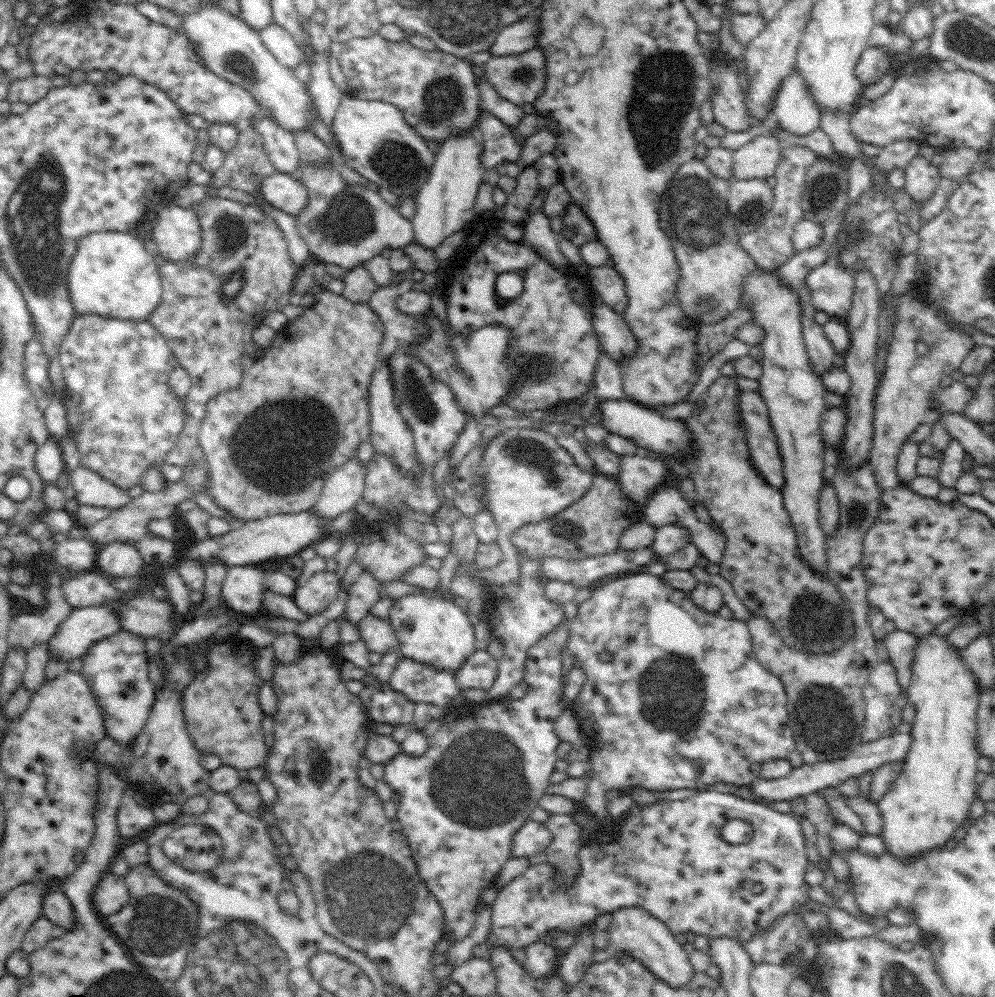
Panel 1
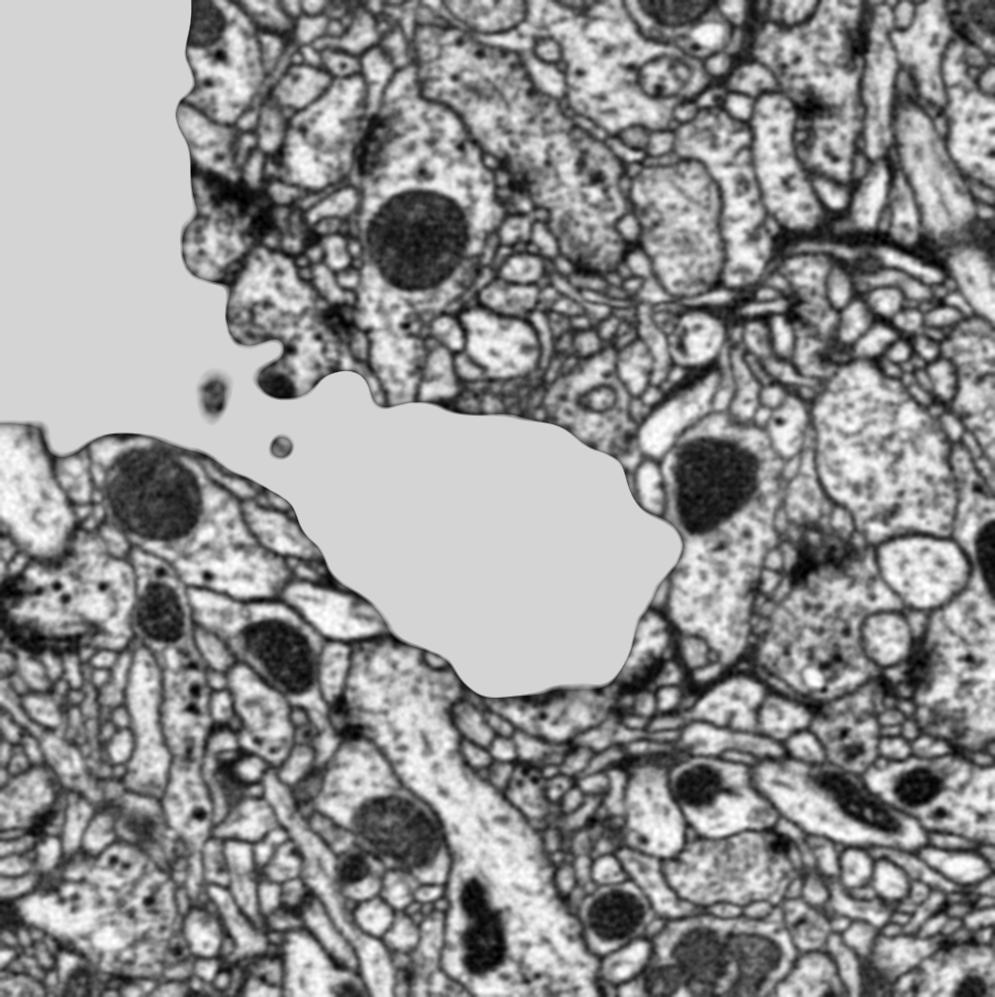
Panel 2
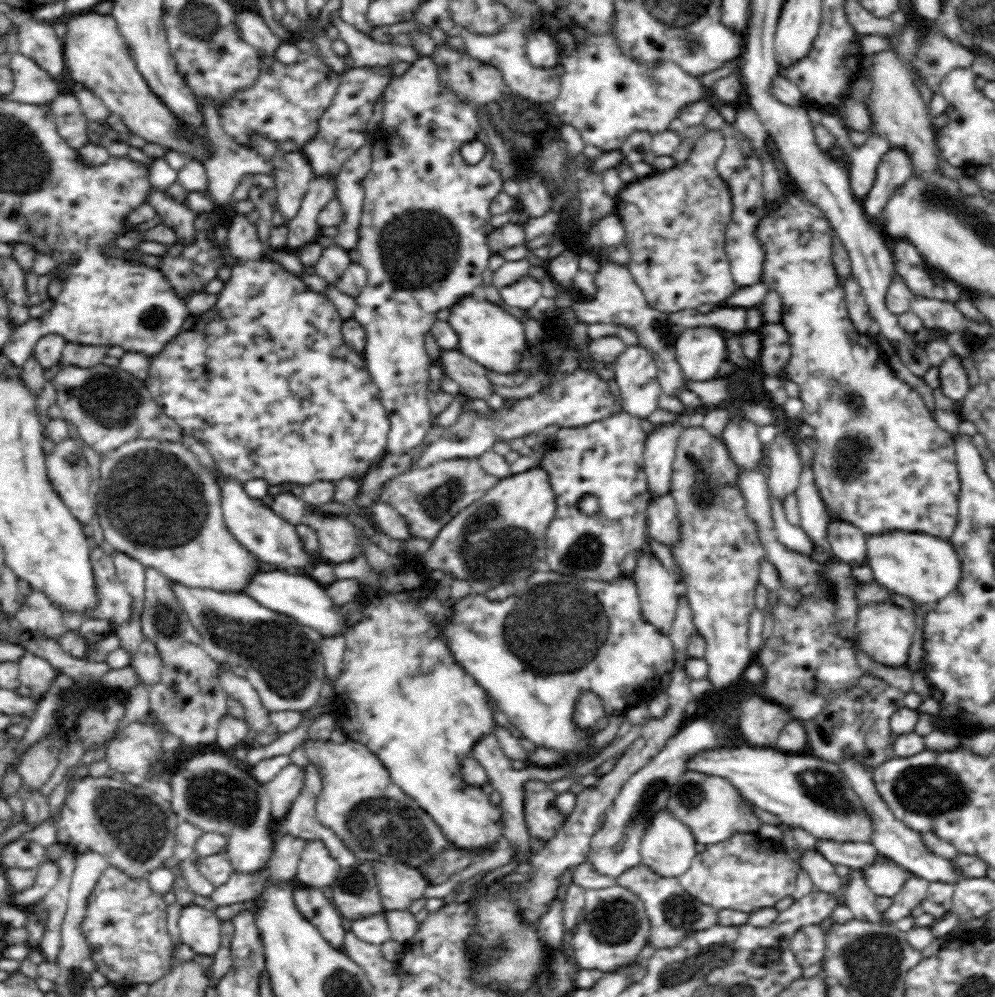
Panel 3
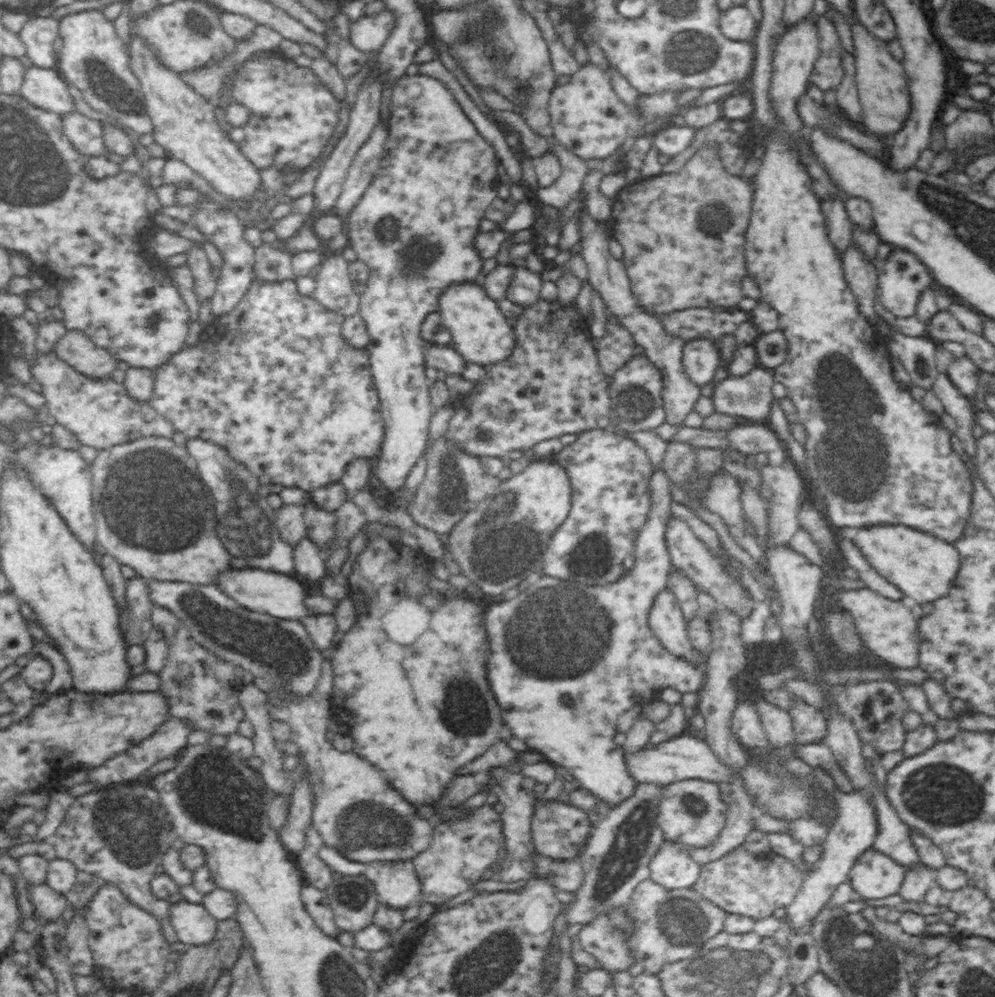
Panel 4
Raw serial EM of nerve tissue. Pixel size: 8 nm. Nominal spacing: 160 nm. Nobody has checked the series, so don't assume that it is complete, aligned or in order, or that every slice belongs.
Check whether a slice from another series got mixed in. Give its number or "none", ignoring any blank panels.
none

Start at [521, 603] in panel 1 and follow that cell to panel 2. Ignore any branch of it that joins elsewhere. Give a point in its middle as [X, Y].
[439, 385]

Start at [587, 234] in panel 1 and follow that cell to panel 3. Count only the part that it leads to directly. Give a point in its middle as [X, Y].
[543, 818]

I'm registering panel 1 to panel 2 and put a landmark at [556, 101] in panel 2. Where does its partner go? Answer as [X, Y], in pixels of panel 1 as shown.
[308, 853]

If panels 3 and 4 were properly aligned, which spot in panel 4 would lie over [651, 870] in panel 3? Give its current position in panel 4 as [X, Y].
[651, 870]

